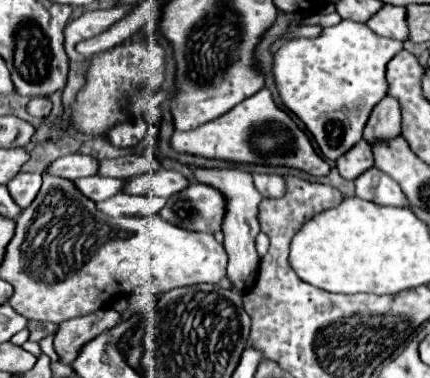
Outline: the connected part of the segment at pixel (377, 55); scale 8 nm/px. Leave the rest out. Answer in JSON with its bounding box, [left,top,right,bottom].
[273,20,403,160]

